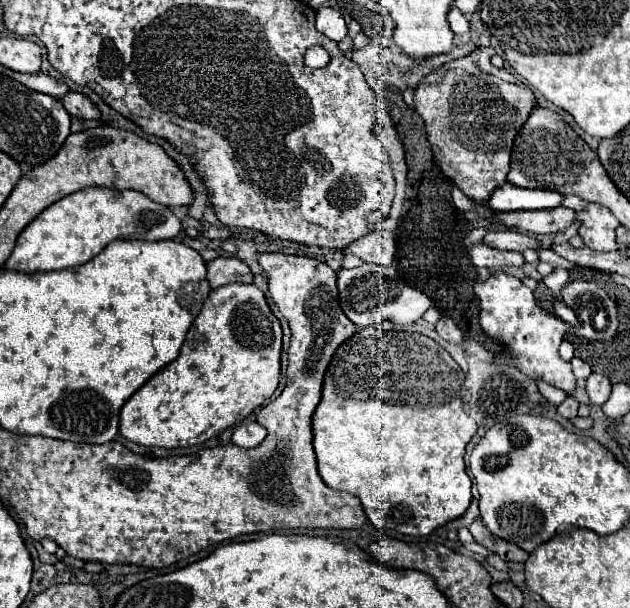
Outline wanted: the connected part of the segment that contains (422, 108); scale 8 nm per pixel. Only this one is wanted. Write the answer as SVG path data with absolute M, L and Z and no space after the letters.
M481 47L471 55L441 65L421 79L413 97L415 111L425 121L427 141L431 143L435 165L447 179L451 179L467 197L475 201L485 201L501 183L505 183L513 139L537 103L529 85L515 81L507 69L499 69L491 63L493 55L493 47Z

